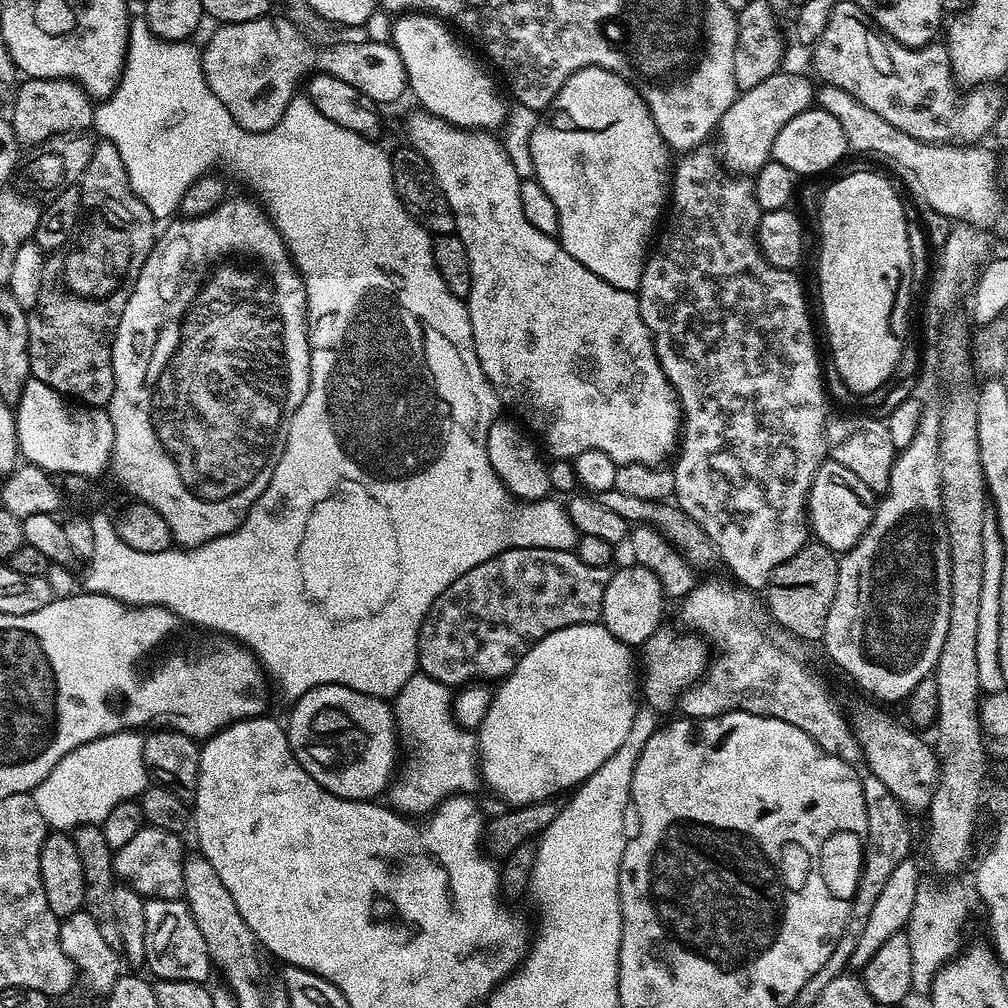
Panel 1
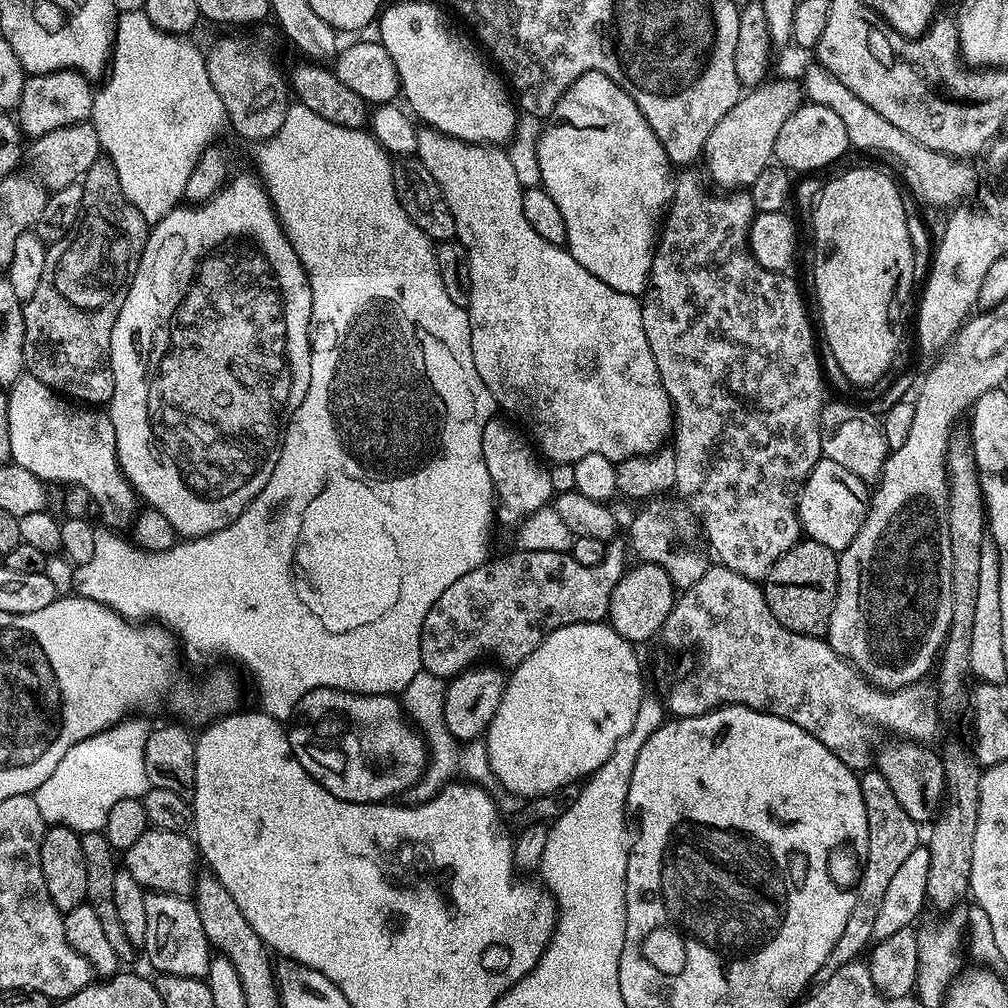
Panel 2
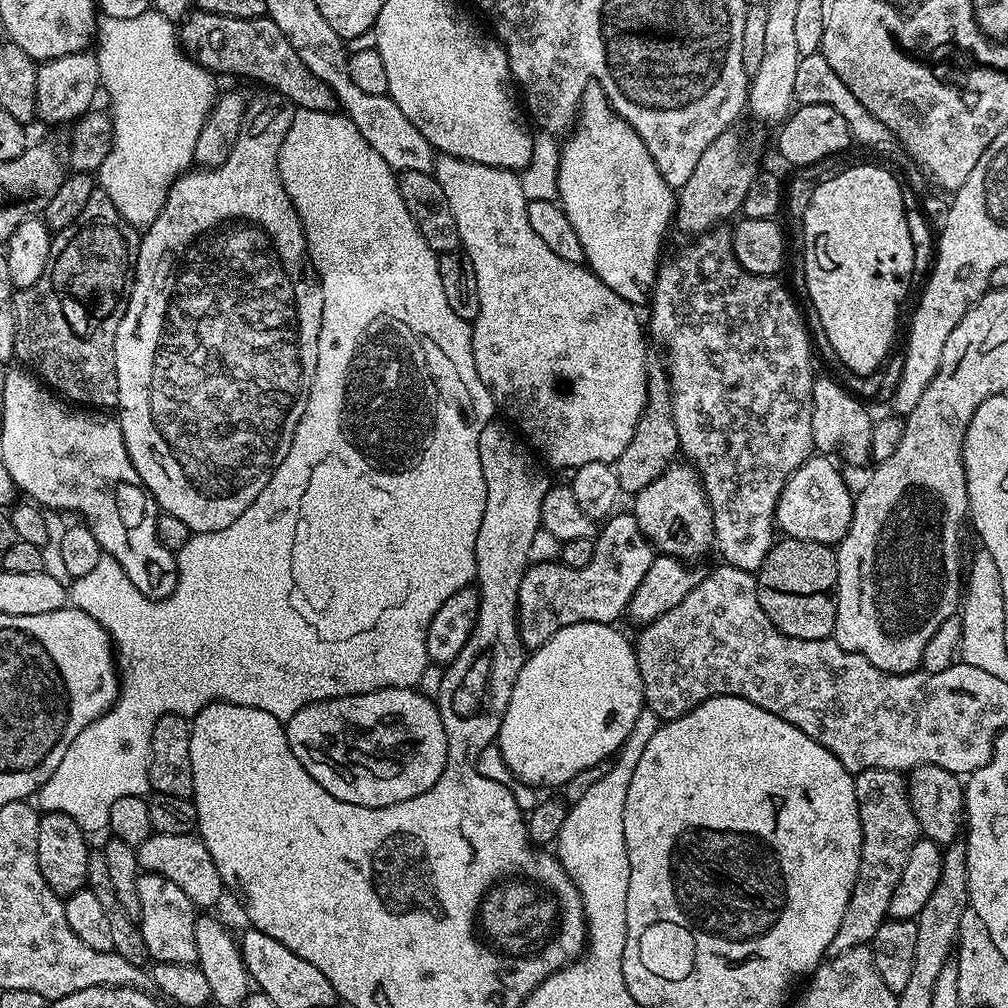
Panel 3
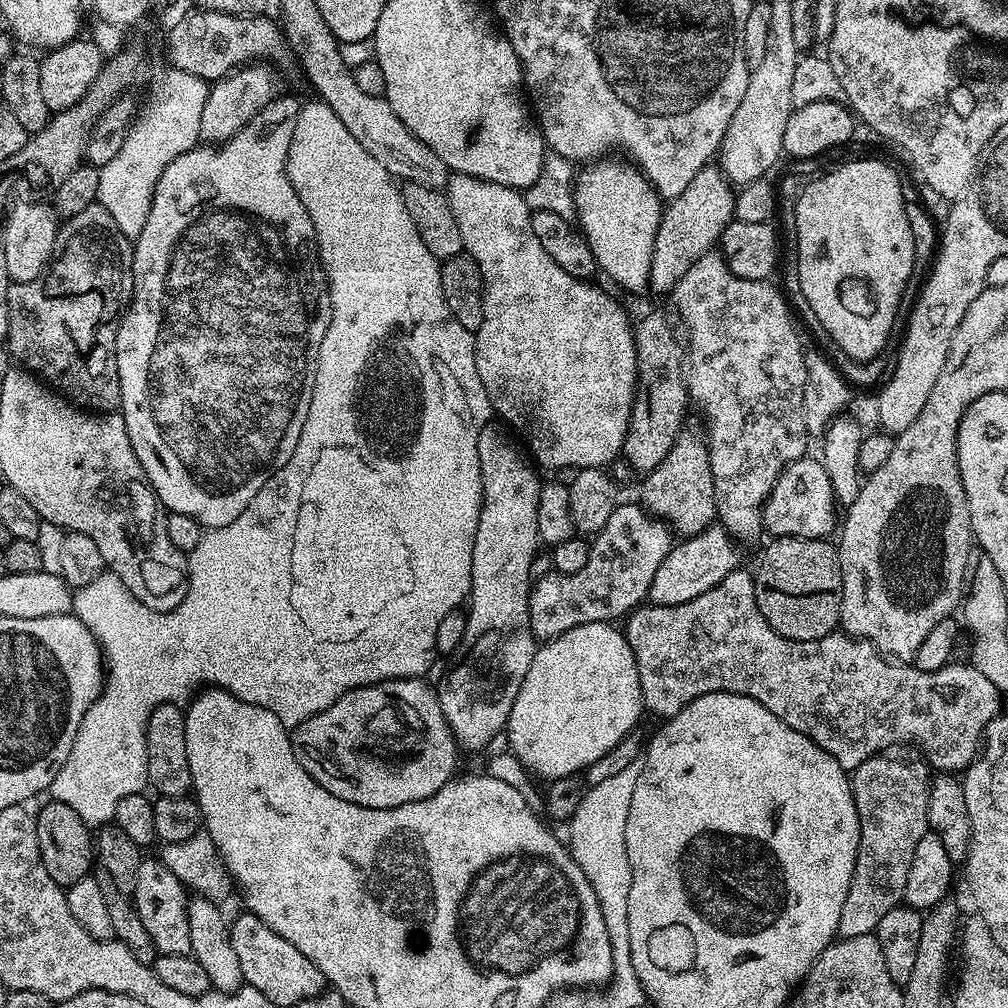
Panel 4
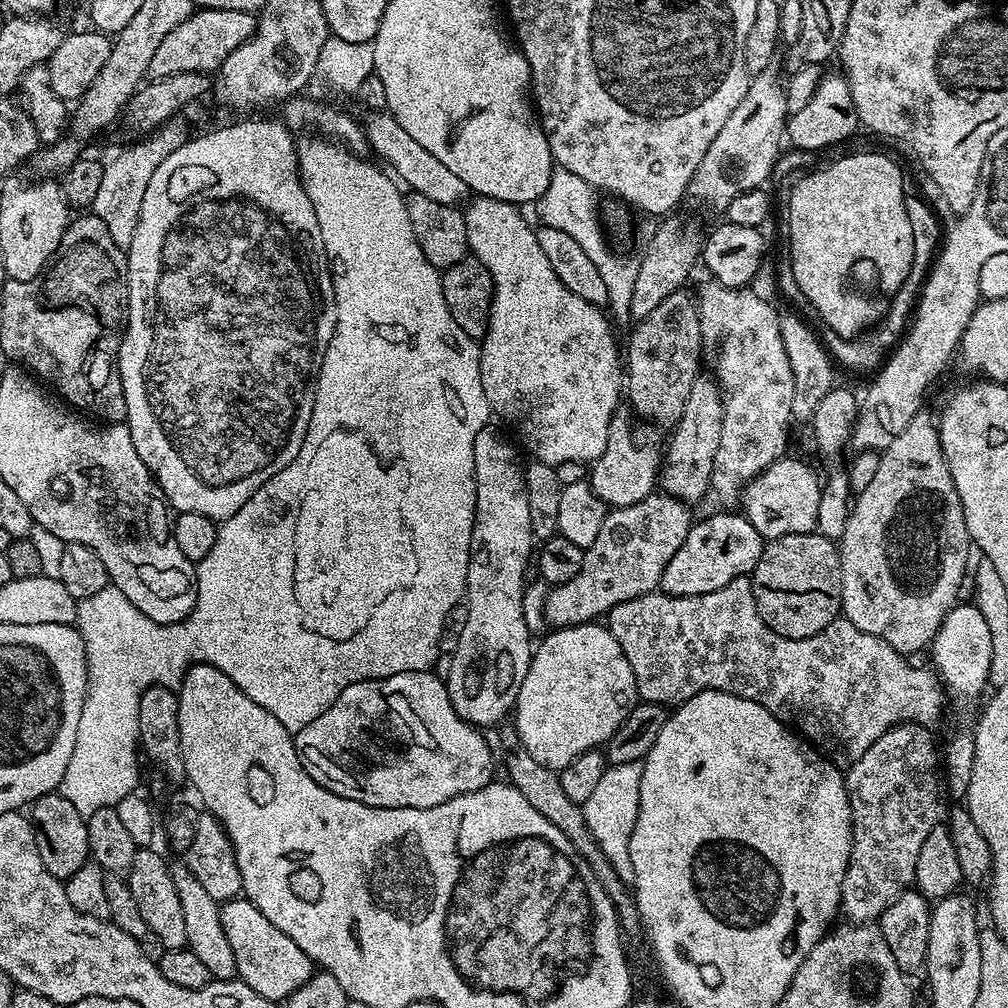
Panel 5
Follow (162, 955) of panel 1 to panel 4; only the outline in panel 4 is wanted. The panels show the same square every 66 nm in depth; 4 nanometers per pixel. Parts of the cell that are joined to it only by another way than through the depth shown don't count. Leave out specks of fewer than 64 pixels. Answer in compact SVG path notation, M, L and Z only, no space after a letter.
M159 858L141 859L138 874L134 874L134 890L130 893L132 904L136 908L136 916L146 926L151 940L159 954L190 953L190 920L188 918L188 902L190 893L184 883L174 878L174 873L166 870Z

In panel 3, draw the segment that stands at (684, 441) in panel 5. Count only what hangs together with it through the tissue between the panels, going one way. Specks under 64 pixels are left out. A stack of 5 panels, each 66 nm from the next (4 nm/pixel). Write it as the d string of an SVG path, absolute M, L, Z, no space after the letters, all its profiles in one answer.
M673 462L664 473L650 486L638 490L631 497L630 511L632 517L638 522L638 530L652 543L657 553L665 556L673 556L675 560L685 562L697 562L708 551L713 551L716 535L714 534L714 514L710 510L710 502L706 498L704 488L700 485L700 473L687 462Z

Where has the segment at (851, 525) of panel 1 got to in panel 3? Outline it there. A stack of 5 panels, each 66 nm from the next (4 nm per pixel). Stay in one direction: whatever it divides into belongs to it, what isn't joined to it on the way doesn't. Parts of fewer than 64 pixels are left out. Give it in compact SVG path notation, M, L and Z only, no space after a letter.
M813 454L790 474L776 507L776 526L785 537L839 545L841 538L850 530L856 505L854 492L848 489L839 467L841 465L835 459Z

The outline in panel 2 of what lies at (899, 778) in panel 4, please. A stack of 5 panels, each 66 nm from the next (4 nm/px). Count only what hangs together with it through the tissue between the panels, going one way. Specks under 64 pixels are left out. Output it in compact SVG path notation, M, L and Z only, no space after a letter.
M868 770L860 776L862 802L866 806L866 826L868 827L868 849L860 870L860 883L856 885L856 901L854 910L850 910L850 918L842 930L838 942L834 942L834 950L822 962L822 968L828 968L830 975L844 964L853 963L860 951L867 949L874 940L874 921L878 919L878 906L882 906L882 898L890 887L890 881L898 871L898 866L906 862L914 849L921 843L922 832L915 822L902 810L898 798L894 798L894 790L890 790L890 782L878 770Z

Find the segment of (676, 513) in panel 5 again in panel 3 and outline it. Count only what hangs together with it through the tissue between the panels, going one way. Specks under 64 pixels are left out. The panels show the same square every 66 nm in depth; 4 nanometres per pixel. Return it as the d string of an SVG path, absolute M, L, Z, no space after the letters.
M617 511L603 521L595 537L594 558L581 568L571 568L556 560L541 564L529 563L518 590L516 615L520 621L520 641L525 649L541 648L558 630L582 622L615 625L616 619L628 611L628 603L646 578L654 559L654 549L638 530L638 522L631 511Z

